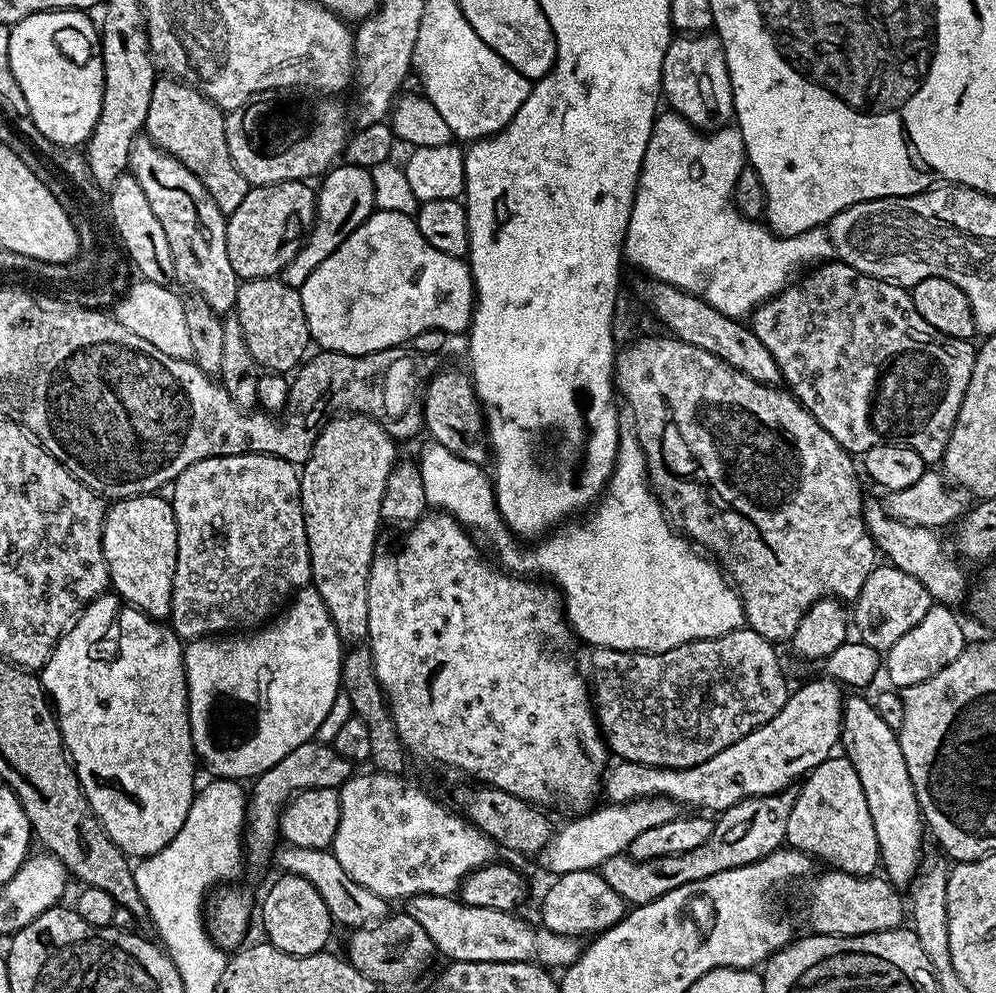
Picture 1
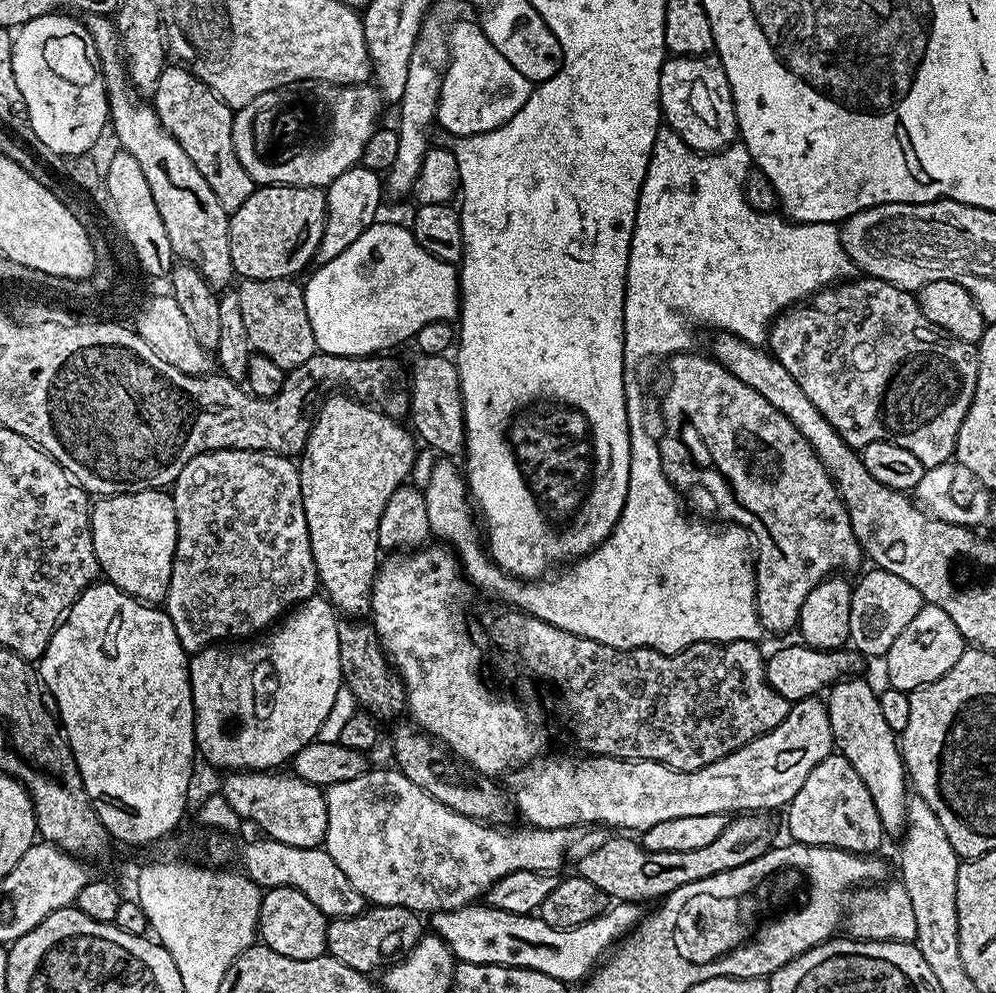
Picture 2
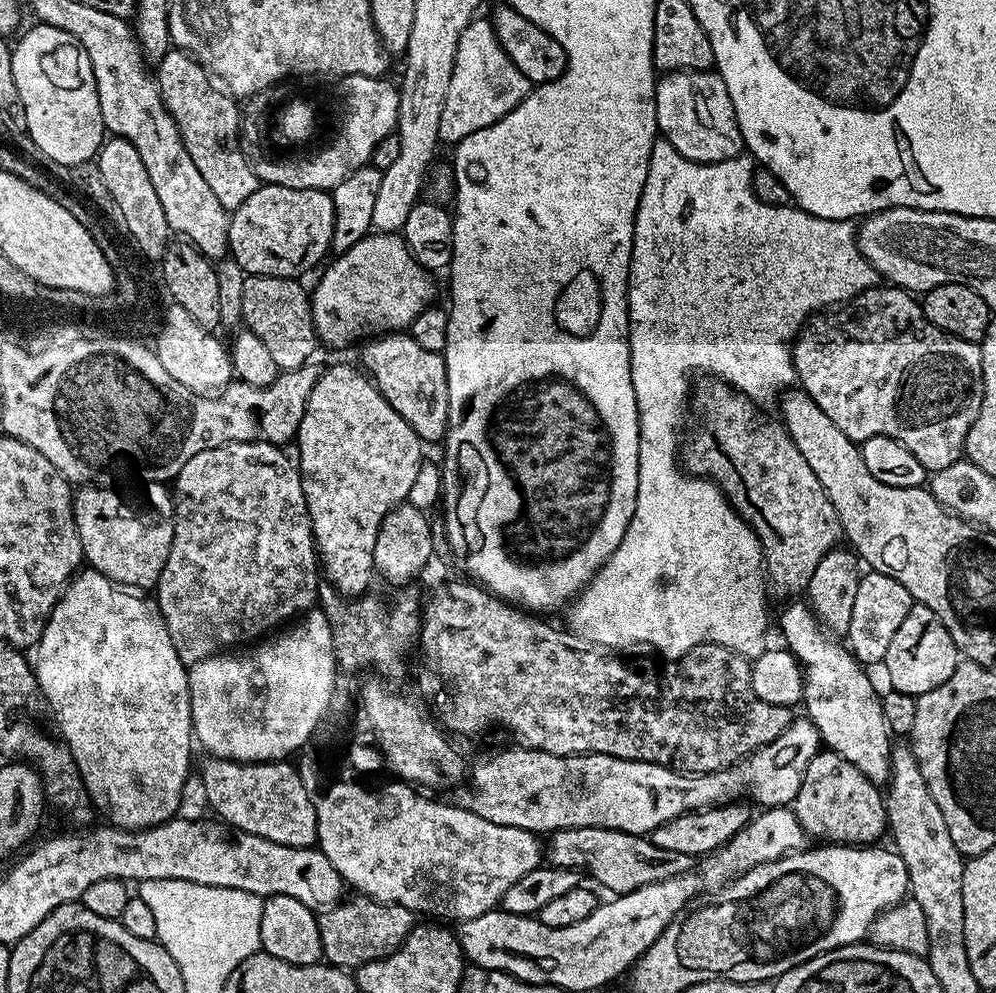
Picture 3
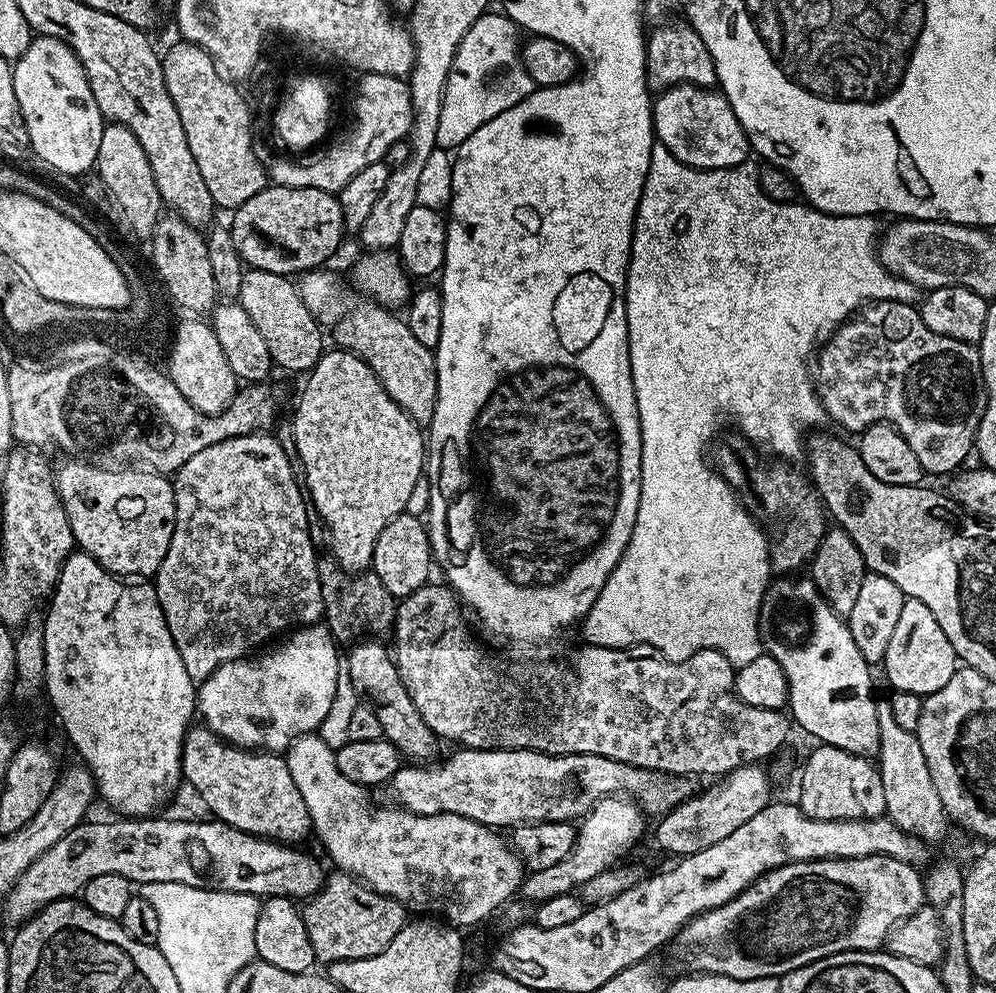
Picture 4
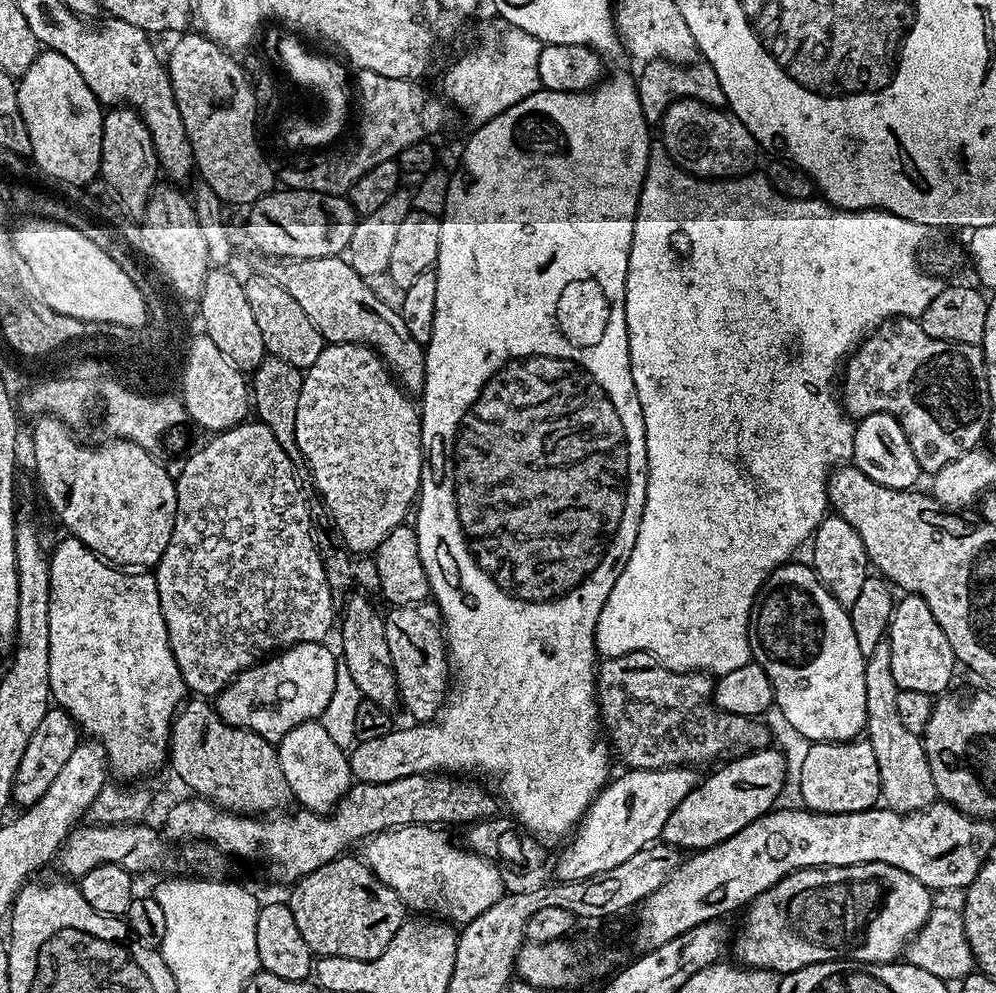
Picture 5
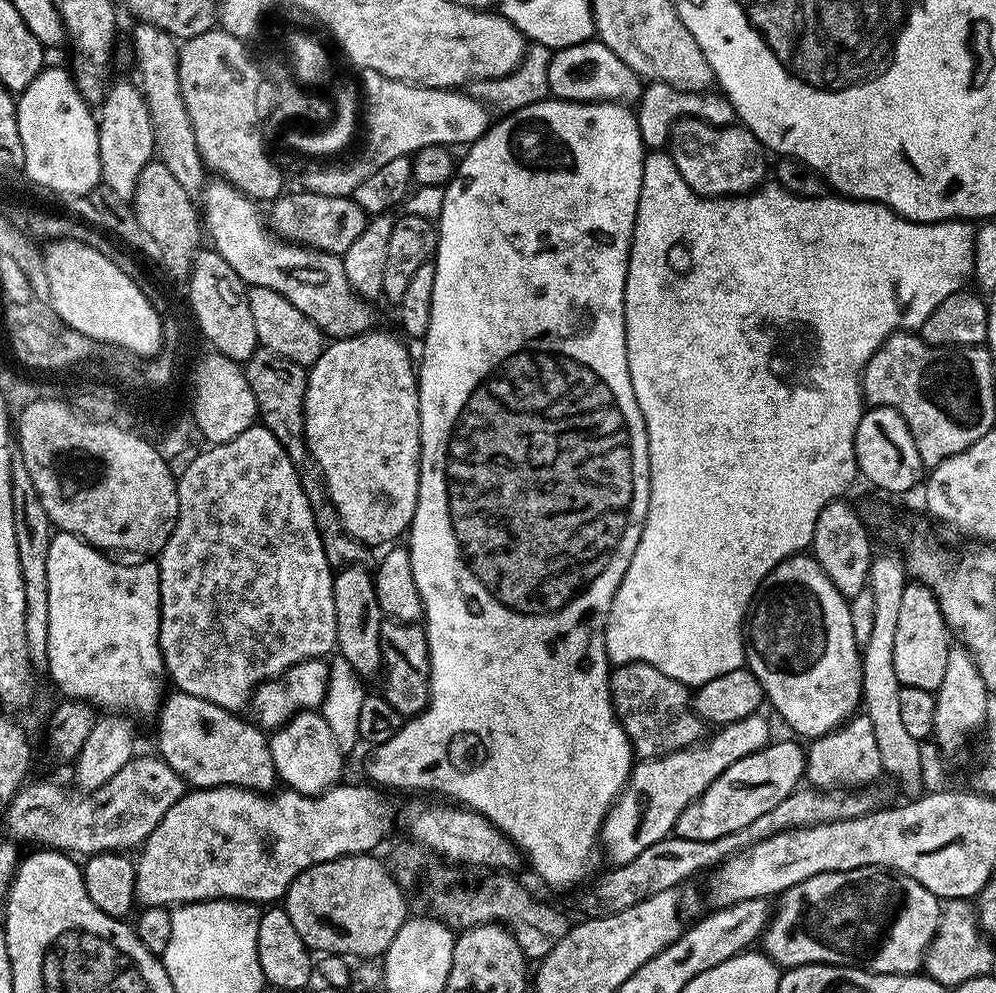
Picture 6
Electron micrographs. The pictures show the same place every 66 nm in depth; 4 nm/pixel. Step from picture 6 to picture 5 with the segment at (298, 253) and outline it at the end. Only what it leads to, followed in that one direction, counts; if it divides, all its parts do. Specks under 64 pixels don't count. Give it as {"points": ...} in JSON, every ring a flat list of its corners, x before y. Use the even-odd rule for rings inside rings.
{"points":[[344,256,314,258,313,260,290,260,283,265,278,279,286,294,302,306,306,318,322,334,328,344,364,344,379,352,389,372,409,393,416,394,424,387,426,362,425,345,410,338,406,322,399,311,388,304,371,288,365,277,358,275]]}

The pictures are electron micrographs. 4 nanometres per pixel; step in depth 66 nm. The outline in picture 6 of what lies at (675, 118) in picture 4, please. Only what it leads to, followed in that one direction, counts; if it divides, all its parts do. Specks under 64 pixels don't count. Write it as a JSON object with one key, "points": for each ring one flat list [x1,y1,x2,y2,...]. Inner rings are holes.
{"points":[[685,116,672,127,666,148,674,166,678,166,678,174,686,178,686,186,700,196,745,195,761,187,765,183,764,175,770,172,770,160,768,164,764,145,743,126,719,128,697,116]]}

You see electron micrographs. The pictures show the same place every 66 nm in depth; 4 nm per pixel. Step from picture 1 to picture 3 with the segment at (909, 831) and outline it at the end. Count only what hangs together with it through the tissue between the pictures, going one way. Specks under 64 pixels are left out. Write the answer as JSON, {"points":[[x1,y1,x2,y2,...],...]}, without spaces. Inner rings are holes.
{"points":[[807,603,792,604,780,616,780,628,784,631,783,643,789,652,800,661,804,669,804,698,802,708,805,708,807,719,814,722,820,739,825,749,836,752,850,766,858,766,870,782,877,786,884,786,888,783,888,771,890,770,890,757,894,747,894,737,886,726,886,718,882,714,881,693,876,692,872,680,867,676,865,665,858,663,856,657,839,639,833,638,822,627,812,609]]}

